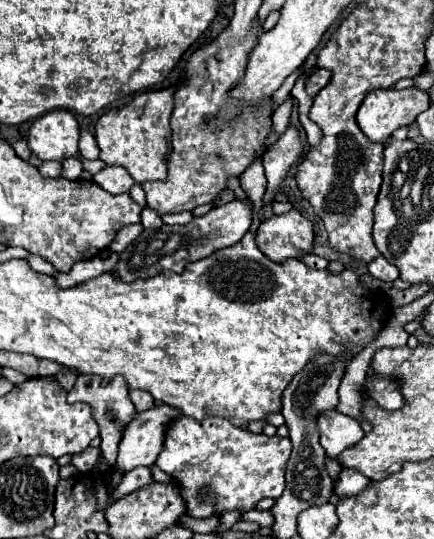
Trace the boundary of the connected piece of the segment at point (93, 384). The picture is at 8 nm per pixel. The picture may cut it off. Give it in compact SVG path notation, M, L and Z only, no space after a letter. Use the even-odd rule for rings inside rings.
M78 376L74 388L68 392L68 402L74 404L74 402L86 402L92 406L92 412L94 412L94 418L100 426L100 438L102 438L102 446L100 446L100 452L102 452L102 458L114 466L114 460L116 460L116 450L118 450L118 442L122 438L122 432L124 428L128 426L128 422L132 420L134 416L134 406L130 402L130 394L128 394L128 386L122 378L114 378L110 384L102 386L100 384L100 378L94 378L94 376Z

